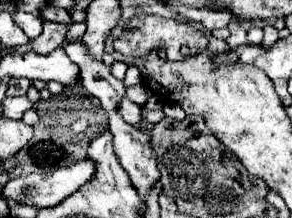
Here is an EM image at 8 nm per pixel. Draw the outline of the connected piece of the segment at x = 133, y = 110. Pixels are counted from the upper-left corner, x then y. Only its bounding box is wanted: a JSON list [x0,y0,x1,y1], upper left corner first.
[120,97,142,125]

